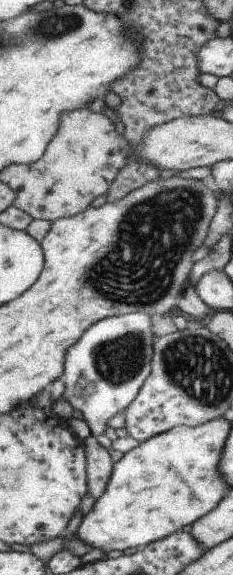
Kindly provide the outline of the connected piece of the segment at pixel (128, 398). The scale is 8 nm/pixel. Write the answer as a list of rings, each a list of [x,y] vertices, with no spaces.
[[[143,312],[123,314],[107,318],[105,322],[97,322],[97,326],[93,326],[93,330],[87,330],[85,338],[81,338],[81,342],[77,342],[73,350],[69,350],[69,358],[65,360],[64,391],[56,400],[63,398],[73,409],[79,410],[95,437],[103,436],[109,422],[137,400],[141,388],[151,376],[155,338],[157,336],[153,332],[152,318]]]

